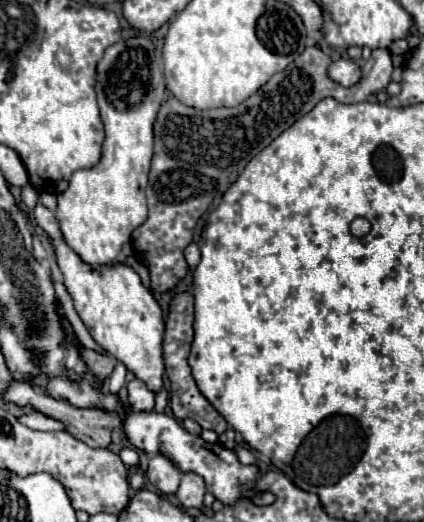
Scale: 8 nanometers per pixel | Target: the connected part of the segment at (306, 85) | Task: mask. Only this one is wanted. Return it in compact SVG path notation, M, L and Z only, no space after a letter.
M306 47L284 71L236 107L220 107L200 111L182 105L176 97L168 97L154 121L154 157L148 175L146 199L148 219L134 229L132 247L136 259L150 271L150 289L168 291L188 271L184 249L192 243L192 231L222 193L238 179L240 169L270 145L286 127L314 109L320 99L334 97L340 103L360 103L372 93L380 93L390 83L392 59L388 49L374 49L362 67L362 79L356 87L342 87L328 77L330 55L318 47Z

